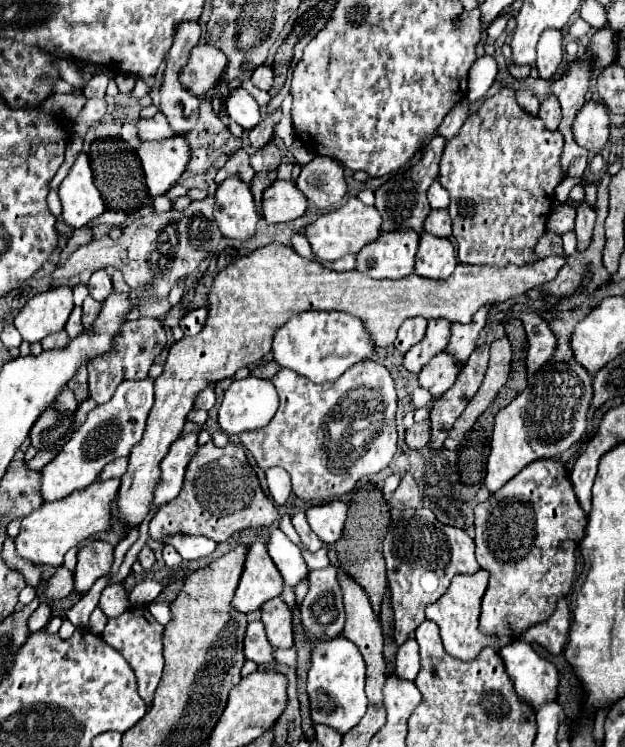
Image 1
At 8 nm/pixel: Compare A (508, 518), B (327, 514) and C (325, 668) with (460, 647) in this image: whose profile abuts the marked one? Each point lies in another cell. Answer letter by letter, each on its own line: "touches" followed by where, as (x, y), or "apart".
A: touches (481, 609)
B: apart
C: apart

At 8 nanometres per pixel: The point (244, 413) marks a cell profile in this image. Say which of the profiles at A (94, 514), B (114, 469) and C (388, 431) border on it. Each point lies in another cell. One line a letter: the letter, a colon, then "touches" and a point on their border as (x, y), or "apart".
A: apart
B: apart
C: touches (274, 414)

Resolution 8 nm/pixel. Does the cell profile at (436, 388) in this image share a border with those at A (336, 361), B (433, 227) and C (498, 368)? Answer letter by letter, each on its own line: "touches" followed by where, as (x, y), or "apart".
A: apart
B: apart
C: apart

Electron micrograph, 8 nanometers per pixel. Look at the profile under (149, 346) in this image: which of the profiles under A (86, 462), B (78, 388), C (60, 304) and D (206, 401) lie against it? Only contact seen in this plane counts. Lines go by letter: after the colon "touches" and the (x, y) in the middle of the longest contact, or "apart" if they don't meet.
A: touches (120, 384)
B: touches (88, 380)
C: apart
D: apart

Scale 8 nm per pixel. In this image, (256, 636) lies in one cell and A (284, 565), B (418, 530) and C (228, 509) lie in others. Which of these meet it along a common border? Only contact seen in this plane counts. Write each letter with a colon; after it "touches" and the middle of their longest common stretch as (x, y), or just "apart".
A: apart
B: apart
C: apart

